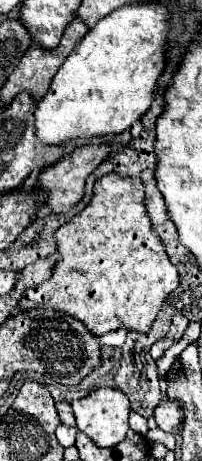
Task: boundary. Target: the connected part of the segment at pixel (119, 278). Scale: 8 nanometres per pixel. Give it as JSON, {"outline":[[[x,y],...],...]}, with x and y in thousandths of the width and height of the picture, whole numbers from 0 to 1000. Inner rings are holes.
{"outline":[[[545,375],[485,388],[465,397],[465,423],[446,440],[416,449],[396,466],[317,484],[277,501],[267,518],[277,518],[277,544],[297,557],[257,584],[257,601],[228,614],[198,614],[119,631],[89,657],[109,675],[178,670],[178,666],[307,675],[386,692],[396,701],[416,701],[426,714],[475,731],[604,709],[634,718],[723,722],[752,709],[822,644],[891,618],[871,614],[881,584],[842,570],[812,544],[812,531],[752,501],[752,484],[713,449],[713,401],[673,384],[614,388],[574,375]]]}

